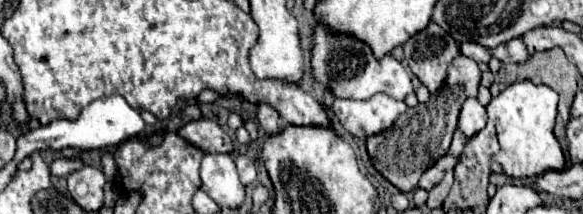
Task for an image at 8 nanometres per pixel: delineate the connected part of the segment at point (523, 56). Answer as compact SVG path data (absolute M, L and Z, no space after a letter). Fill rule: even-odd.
M512 39L504 45L498 45L496 49L490 51L490 55L496 57L498 61L502 61L502 63L524 63L530 57L520 39Z

